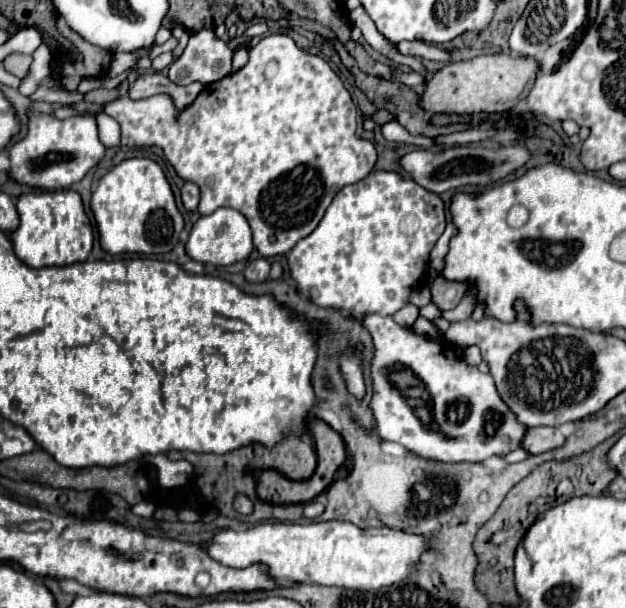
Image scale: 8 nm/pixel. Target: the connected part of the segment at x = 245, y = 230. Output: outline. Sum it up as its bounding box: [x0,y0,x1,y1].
[185,207,253,265]

